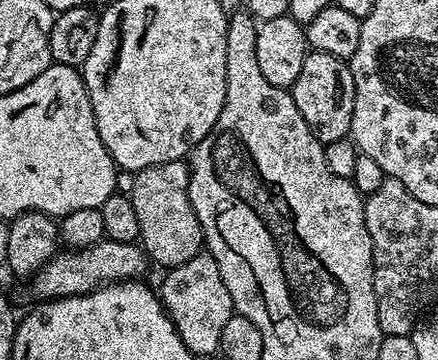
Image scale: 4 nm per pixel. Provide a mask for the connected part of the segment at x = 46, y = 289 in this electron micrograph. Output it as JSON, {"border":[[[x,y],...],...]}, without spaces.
{"border":[[[101,239],[95,245],[80,249],[61,249],[32,276],[34,300],[48,301],[67,295],[89,295],[102,285],[137,281],[151,267],[150,260],[137,243],[120,243]]]}

